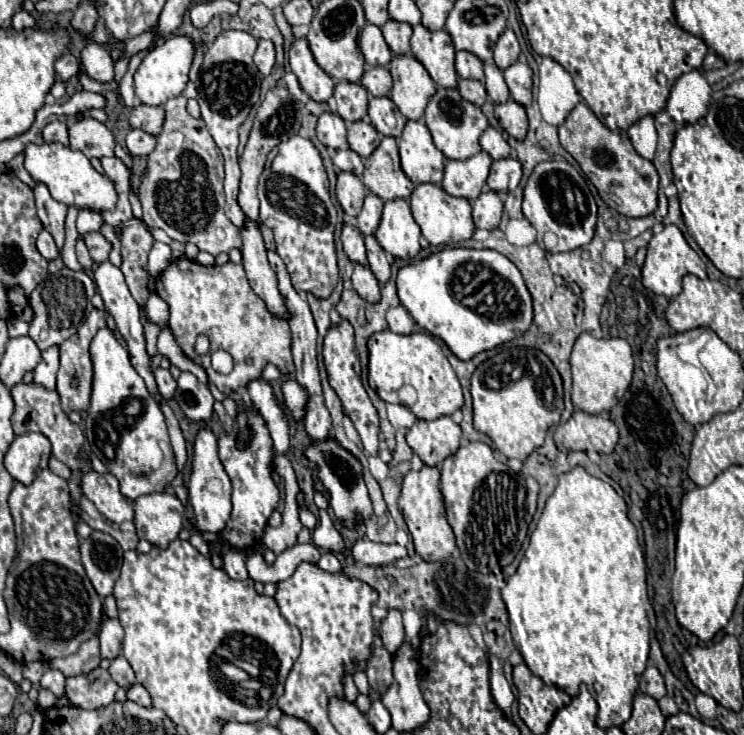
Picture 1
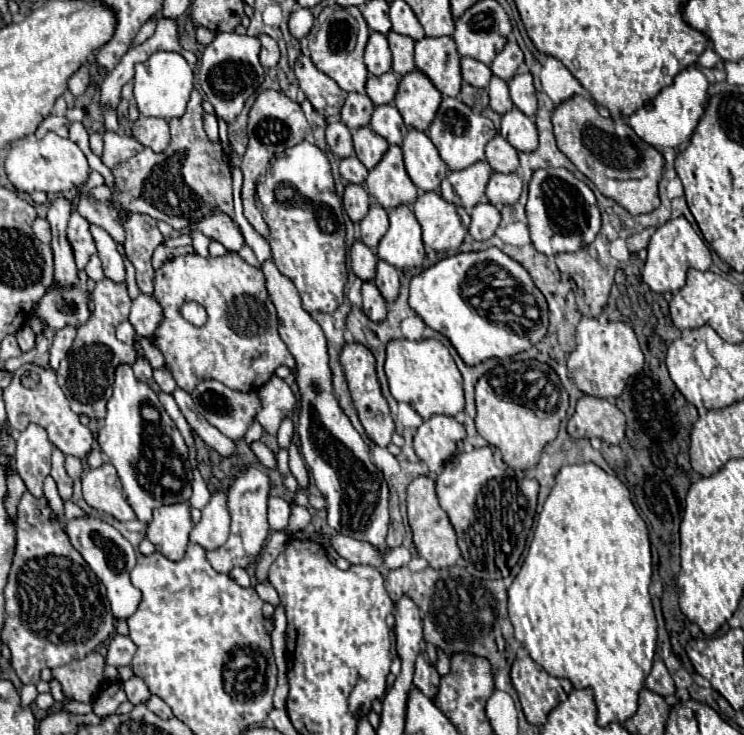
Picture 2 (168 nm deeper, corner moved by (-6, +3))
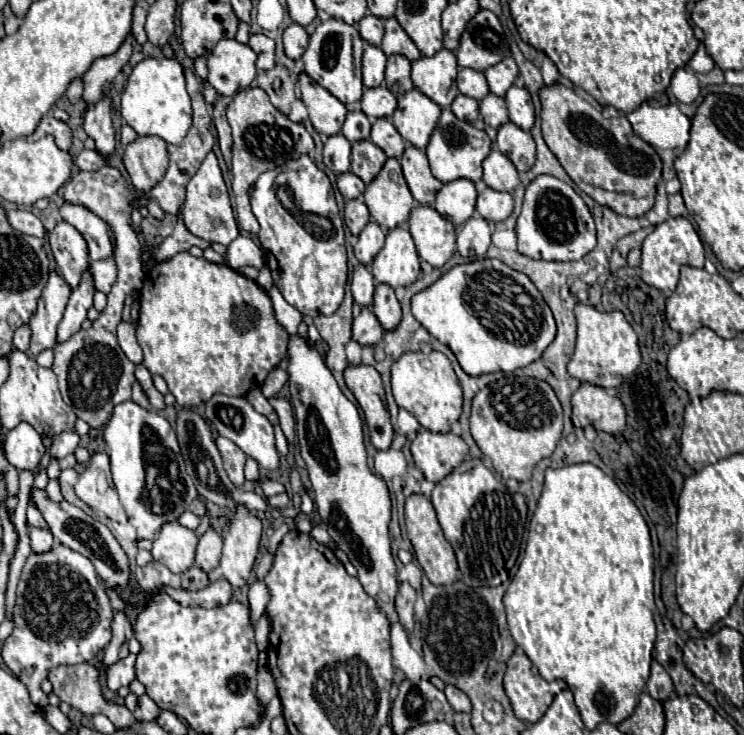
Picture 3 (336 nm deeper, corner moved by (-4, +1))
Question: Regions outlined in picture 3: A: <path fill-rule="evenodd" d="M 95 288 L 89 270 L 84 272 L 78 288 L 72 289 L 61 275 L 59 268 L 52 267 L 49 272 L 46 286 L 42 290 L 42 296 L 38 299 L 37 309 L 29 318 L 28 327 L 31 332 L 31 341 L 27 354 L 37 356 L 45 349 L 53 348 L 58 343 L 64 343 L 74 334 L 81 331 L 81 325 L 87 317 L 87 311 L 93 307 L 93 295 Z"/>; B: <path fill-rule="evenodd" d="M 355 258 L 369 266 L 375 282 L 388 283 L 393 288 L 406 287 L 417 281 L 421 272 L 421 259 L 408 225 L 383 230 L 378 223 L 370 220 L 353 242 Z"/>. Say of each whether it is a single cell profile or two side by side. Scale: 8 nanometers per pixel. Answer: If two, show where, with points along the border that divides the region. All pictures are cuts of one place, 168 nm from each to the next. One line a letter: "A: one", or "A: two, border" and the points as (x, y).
A: two, border (72, 289), (69, 299), (65, 304), (63, 315), (57, 324), (57, 341)
B: two, border (386, 231), (383, 245), (371, 260), (370, 266)

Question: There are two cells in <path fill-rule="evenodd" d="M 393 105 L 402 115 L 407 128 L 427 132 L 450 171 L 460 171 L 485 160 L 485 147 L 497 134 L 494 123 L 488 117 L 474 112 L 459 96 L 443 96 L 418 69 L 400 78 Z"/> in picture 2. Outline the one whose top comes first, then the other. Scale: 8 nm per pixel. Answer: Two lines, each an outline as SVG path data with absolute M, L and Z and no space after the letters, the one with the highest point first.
M416 69L400 78L393 105L402 115L407 128L428 132L442 97L430 79Z
M443 96L436 118L433 119L427 134L448 169L460 171L485 160L485 147L495 137L497 130L488 117L482 115L481 112L474 112L462 101L461 97Z

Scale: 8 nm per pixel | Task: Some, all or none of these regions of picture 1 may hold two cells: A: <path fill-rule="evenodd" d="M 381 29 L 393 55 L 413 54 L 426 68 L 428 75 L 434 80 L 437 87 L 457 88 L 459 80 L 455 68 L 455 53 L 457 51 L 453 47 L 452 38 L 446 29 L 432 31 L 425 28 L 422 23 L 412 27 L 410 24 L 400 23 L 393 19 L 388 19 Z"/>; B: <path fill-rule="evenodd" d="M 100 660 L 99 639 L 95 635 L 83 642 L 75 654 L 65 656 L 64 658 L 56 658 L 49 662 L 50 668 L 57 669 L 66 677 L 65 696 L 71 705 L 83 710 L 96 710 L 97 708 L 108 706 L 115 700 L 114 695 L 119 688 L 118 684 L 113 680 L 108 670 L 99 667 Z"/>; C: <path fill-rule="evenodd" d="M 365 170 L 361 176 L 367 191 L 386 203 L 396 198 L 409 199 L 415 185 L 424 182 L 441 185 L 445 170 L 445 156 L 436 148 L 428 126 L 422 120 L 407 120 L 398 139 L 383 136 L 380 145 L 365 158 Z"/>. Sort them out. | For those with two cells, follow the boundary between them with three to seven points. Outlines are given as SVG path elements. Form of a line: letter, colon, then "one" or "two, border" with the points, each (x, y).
A: two, border (413, 27), (409, 37), (411, 52)
B: two, border (98, 667), (93, 667), (85, 673), (66, 677)
C: two, border (397, 139), (396, 144), (401, 169), (414, 185)

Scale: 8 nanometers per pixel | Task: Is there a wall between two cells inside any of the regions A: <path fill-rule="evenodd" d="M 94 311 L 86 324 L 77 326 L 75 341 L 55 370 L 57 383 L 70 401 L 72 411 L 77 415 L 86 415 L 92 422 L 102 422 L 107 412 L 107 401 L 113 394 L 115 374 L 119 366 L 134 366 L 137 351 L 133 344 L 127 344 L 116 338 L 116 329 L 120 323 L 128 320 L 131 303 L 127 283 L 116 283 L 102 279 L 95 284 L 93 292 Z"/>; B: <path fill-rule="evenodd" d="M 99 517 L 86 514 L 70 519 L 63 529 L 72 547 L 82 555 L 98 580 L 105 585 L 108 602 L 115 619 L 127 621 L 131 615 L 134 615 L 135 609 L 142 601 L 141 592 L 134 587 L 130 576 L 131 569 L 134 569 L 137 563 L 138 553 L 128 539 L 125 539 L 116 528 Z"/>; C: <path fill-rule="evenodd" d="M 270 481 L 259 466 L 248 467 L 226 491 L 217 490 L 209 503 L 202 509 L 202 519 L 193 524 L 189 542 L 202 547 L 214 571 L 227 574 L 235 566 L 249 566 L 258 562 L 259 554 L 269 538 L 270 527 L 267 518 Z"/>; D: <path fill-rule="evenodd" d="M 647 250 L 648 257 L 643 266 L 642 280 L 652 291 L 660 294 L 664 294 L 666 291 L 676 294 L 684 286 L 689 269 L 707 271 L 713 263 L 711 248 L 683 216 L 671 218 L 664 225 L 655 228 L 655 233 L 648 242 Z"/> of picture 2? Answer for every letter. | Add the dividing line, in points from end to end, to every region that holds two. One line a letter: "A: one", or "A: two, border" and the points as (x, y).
A: one
B: one
C: two, border (226, 491), (226, 505), (230, 517), (228, 535), (221, 546), (207, 552)
D: one

